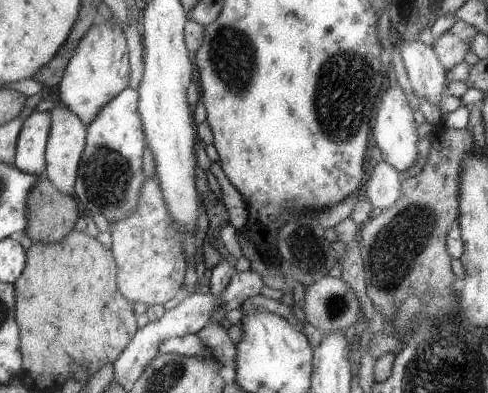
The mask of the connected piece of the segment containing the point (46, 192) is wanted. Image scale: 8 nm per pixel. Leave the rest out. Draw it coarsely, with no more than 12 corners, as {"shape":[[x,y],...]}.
{"shape":[[44,175],[31,185],[22,230],[59,242],[78,219],[76,199]]}

